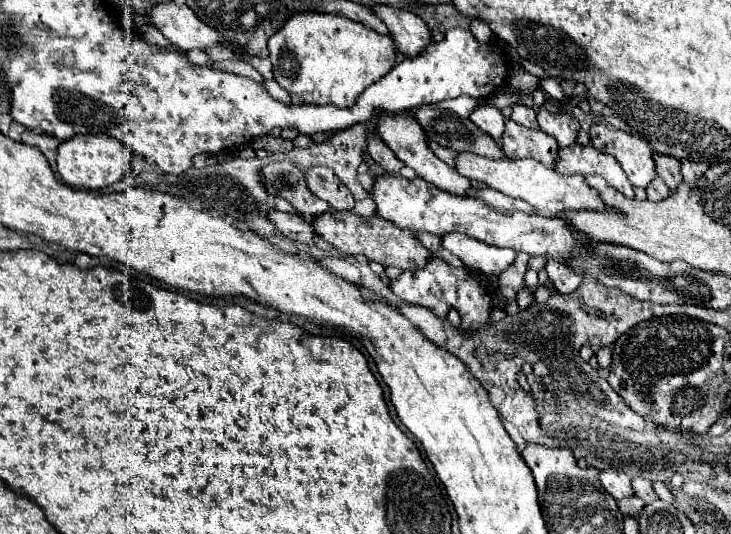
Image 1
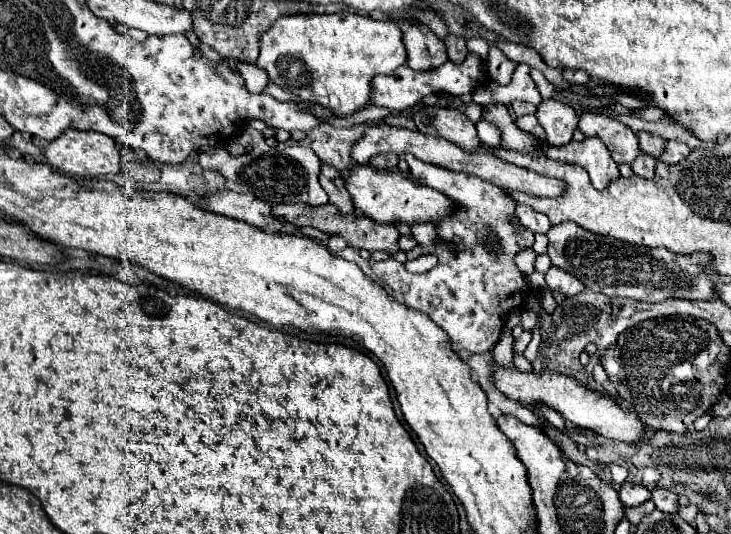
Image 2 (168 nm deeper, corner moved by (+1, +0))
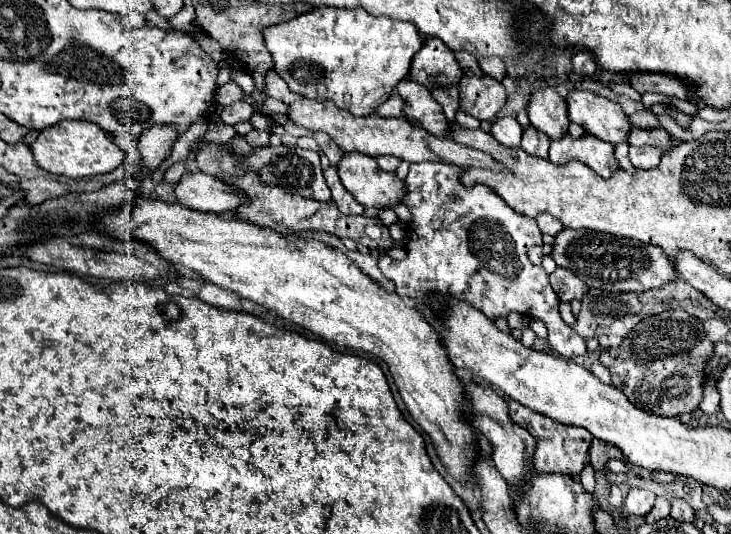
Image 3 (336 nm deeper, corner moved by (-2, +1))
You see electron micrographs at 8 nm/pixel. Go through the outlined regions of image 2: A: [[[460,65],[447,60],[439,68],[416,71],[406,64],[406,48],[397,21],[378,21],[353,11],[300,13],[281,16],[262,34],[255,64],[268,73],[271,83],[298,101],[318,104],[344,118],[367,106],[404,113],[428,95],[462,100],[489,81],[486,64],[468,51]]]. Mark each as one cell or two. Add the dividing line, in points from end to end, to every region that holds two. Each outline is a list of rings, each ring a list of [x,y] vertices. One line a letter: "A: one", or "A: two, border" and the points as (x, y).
A: two, border (404, 64), (392, 73), (377, 75), (370, 82), (367, 105)

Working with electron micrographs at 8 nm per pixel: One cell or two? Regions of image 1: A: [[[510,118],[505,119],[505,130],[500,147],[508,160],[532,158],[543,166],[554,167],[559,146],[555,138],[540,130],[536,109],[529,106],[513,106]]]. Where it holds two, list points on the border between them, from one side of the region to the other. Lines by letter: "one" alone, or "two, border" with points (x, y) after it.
A: two, border (511, 116), (525, 127), (539, 129)

